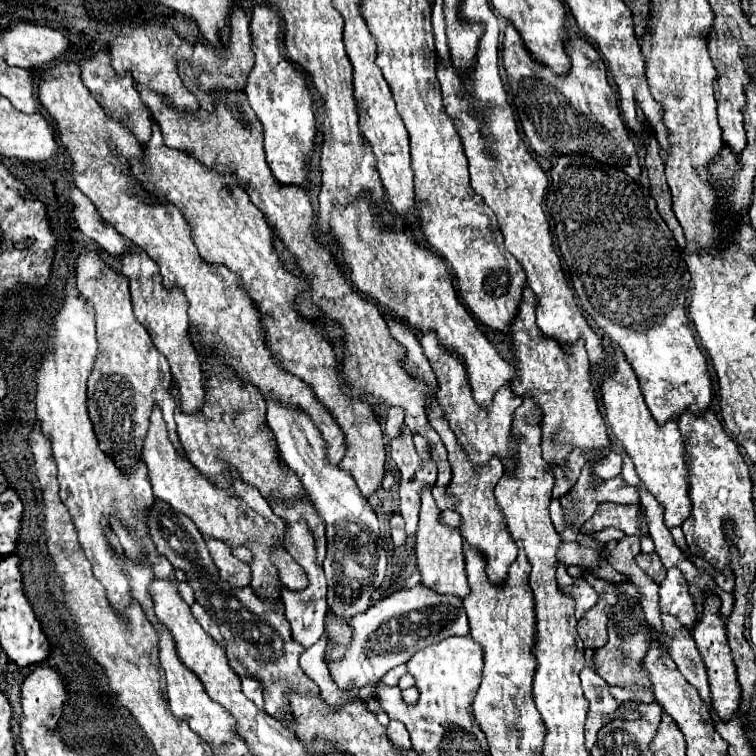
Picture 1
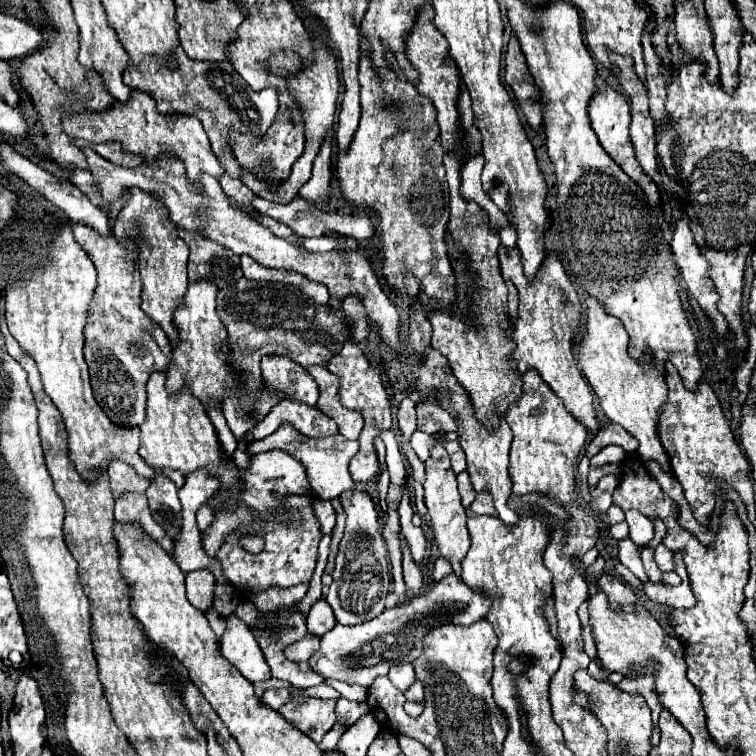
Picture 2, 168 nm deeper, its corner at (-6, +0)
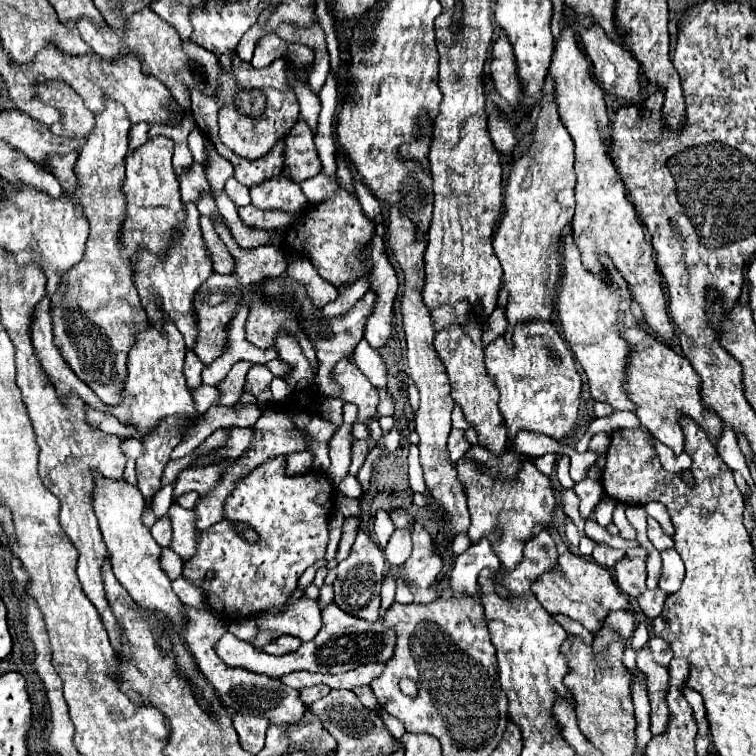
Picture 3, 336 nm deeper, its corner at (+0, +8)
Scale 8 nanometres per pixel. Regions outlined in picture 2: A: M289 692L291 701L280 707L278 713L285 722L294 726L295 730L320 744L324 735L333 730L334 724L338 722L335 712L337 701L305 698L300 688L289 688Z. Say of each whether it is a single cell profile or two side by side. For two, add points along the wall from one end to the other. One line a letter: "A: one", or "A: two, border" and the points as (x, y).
A: one

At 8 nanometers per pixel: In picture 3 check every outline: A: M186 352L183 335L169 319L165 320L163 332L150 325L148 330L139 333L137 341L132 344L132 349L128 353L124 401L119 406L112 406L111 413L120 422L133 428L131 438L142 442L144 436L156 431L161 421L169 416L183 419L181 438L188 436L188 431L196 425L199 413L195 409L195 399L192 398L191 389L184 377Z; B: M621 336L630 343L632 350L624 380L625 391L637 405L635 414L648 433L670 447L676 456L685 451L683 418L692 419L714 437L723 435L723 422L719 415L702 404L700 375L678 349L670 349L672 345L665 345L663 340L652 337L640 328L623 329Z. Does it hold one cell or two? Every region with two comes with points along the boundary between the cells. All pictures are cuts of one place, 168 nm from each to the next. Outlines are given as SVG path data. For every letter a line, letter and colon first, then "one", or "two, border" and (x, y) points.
A: one
B: one

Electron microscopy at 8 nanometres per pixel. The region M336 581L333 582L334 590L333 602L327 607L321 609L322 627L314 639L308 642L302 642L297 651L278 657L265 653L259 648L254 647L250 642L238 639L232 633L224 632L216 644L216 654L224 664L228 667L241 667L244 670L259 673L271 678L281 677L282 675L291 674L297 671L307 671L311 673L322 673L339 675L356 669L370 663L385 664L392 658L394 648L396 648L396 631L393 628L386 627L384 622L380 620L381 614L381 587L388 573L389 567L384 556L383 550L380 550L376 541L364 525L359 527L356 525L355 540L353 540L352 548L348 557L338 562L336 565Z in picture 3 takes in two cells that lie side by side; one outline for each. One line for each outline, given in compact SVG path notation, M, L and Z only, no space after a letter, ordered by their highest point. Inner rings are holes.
M356 525L355 540L353 540L349 555L338 562L335 569L338 575L332 585L334 590L333 602L339 609L368 622L379 620L382 616L381 587L389 567L383 550L379 549L376 541L367 532L364 525L362 527Z
M331 602L321 609L322 627L314 639L302 642L297 651L278 657L265 653L250 642L238 639L232 633L224 632L216 644L216 654L228 667L241 667L271 678L281 677L297 671L339 675L370 663L385 664L392 658L396 648L396 631L386 627L380 619L368 622L353 617Z

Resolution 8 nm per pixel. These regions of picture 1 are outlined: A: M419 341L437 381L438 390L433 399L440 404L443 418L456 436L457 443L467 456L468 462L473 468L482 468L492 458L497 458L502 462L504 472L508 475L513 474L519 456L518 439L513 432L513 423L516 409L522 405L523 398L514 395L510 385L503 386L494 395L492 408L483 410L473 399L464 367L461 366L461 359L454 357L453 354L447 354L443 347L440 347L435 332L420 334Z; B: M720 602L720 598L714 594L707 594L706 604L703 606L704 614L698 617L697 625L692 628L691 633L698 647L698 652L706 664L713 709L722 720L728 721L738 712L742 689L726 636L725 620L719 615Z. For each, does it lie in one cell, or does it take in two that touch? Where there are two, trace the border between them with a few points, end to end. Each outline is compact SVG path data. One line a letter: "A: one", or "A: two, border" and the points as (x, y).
A: one
B: one

